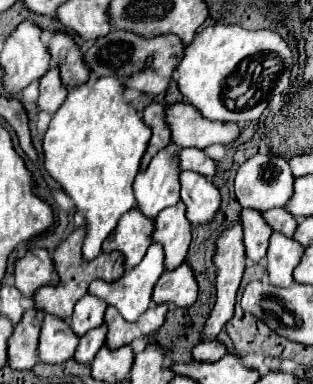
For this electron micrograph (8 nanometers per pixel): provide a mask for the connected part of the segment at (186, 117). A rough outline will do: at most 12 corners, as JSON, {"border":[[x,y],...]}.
{"border":[[188,103],[164,105],[178,147],[226,145],[236,123],[208,121]]}

